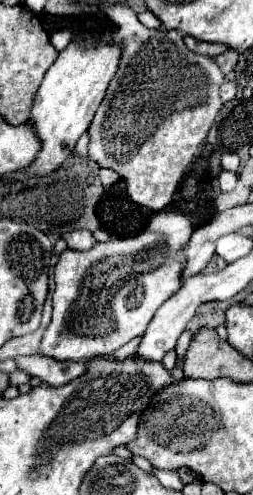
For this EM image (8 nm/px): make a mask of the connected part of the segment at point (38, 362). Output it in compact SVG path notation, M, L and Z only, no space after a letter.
M30 355L30 357L16 357L18 369L30 373L32 377L38 377L40 381L52 385L52 387L60 387L66 385L70 381L74 381L76 377L80 377L82 373L86 373L88 363L86 361L54 361L50 357L44 355Z

